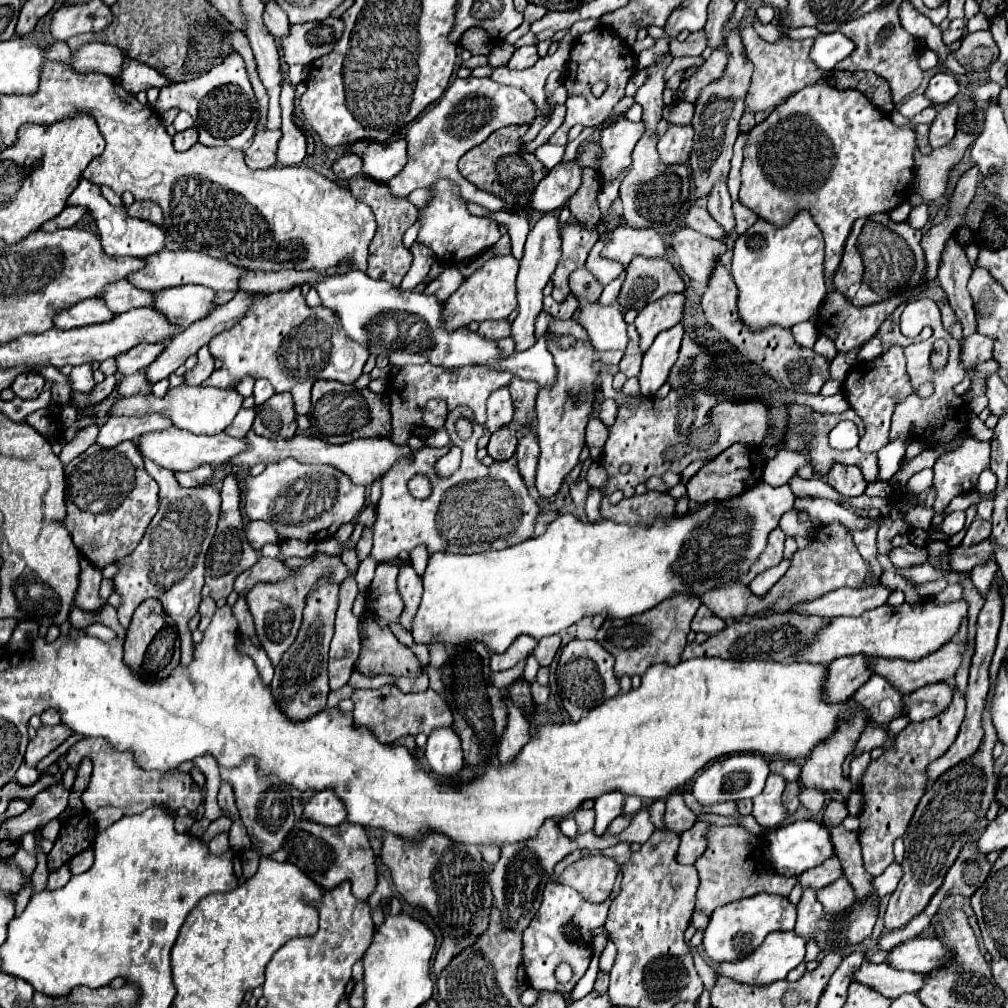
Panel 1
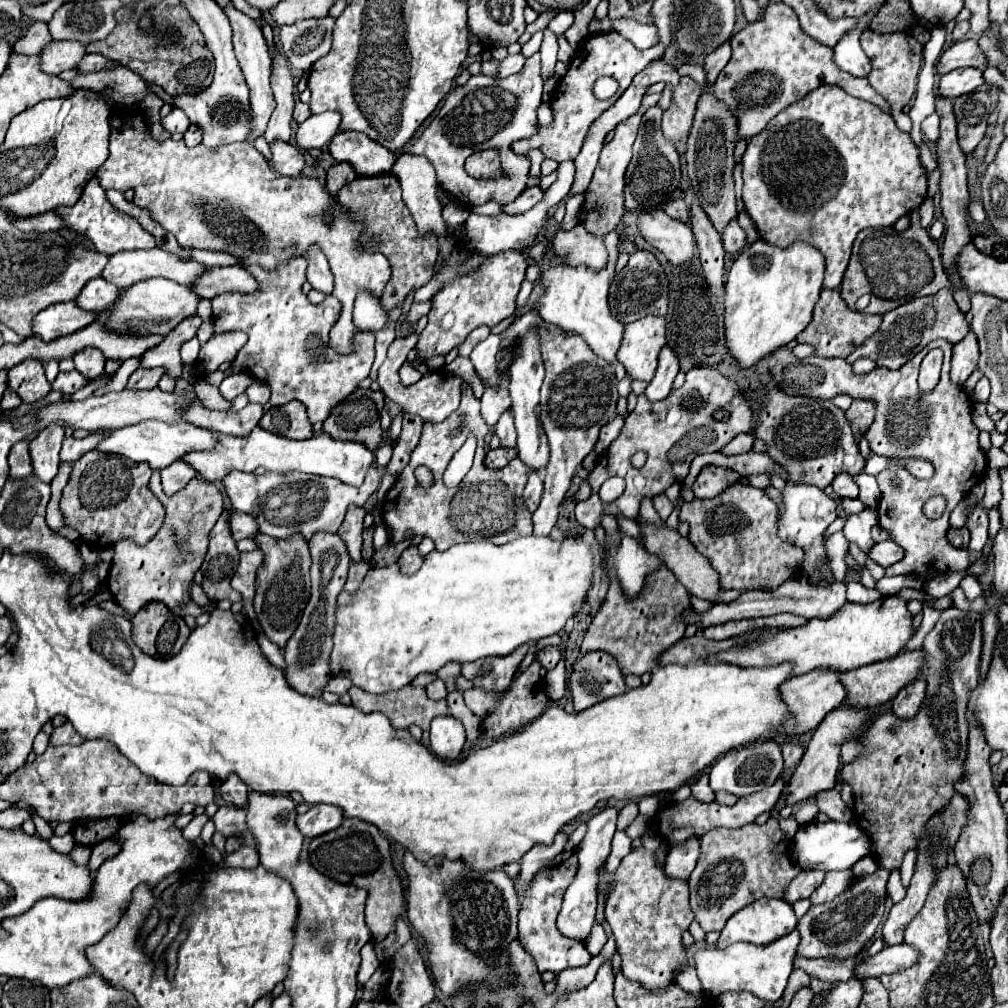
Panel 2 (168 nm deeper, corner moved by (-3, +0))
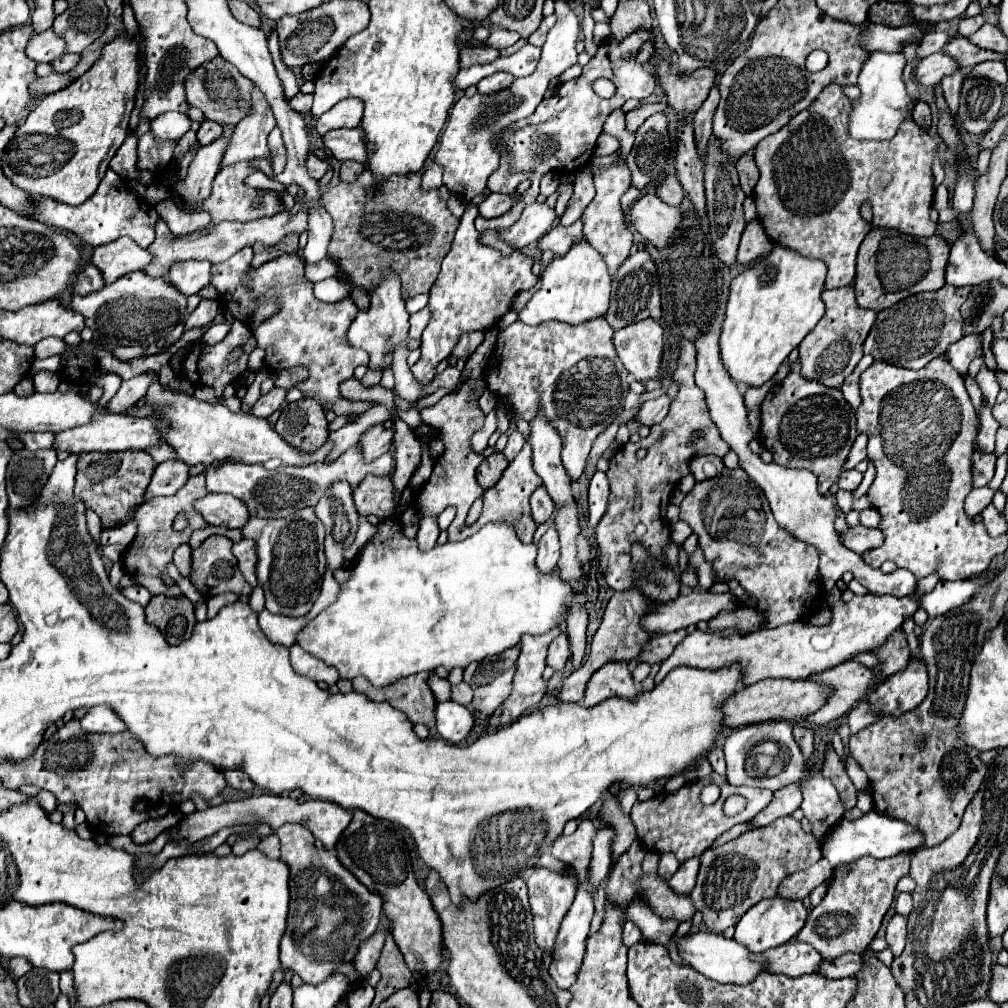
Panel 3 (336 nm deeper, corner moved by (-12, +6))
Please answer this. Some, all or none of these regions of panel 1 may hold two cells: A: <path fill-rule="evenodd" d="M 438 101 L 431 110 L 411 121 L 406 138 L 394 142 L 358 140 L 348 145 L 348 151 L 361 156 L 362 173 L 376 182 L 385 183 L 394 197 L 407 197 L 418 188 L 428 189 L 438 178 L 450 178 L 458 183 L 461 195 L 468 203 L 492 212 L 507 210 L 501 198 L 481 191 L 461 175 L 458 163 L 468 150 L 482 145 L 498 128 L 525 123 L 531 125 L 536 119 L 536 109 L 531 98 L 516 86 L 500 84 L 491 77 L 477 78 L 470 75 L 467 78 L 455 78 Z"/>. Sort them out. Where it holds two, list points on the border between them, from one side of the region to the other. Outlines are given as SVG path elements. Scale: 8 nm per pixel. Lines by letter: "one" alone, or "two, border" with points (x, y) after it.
A: two, border (406, 138), (408, 159), (404, 168), (383, 182)

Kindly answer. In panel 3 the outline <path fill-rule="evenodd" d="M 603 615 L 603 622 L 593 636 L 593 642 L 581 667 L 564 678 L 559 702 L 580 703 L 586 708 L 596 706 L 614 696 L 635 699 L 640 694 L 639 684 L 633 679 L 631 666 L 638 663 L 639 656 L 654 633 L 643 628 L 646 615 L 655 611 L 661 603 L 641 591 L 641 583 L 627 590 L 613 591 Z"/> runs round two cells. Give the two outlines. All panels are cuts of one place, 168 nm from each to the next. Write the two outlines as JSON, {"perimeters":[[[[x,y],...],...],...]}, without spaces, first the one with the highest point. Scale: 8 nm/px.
{"perimeters":[[[[637,583],[627,590],[613,591],[611,599],[608,601],[603,615],[603,622],[593,636],[593,642],[589,652],[587,652],[581,667],[575,669],[571,675],[564,678],[559,702],[580,703],[584,697],[587,681],[591,675],[602,668],[603,664],[612,661],[623,661],[627,665],[638,663],[639,656],[647,642],[651,640],[654,633],[643,628],[642,621],[646,615],[655,611],[661,603],[647,596],[641,591],[641,583]]],[[[612,661],[603,664],[587,681],[582,706],[596,706],[603,700],[614,696],[623,699],[635,699],[640,694],[639,684],[633,679],[632,669],[623,661]]]]}

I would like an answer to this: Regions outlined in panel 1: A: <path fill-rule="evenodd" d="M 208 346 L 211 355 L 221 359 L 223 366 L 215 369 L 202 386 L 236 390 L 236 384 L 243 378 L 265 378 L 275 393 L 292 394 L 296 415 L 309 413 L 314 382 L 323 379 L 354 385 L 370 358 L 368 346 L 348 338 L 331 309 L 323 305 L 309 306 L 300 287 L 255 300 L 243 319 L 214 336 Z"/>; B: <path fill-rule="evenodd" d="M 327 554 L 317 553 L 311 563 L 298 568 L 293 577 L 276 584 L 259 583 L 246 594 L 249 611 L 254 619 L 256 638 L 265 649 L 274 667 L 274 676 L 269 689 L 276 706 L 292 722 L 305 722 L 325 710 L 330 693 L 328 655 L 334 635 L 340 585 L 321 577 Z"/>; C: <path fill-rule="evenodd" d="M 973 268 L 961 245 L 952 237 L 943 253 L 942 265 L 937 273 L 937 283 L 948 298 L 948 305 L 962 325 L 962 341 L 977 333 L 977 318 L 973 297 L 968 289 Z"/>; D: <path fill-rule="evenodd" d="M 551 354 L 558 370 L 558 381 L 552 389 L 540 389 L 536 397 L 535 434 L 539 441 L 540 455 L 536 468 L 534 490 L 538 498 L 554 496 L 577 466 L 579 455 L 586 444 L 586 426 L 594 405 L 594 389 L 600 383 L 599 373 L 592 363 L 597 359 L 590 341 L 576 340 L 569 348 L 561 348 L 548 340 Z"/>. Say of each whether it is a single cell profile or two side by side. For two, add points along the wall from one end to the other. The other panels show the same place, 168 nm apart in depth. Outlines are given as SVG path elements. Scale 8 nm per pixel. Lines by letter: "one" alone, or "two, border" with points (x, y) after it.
A: one
B: two, border (323, 578), (308, 594), (302, 612), (300, 628), (294, 640), (274, 667)
C: one
D: one

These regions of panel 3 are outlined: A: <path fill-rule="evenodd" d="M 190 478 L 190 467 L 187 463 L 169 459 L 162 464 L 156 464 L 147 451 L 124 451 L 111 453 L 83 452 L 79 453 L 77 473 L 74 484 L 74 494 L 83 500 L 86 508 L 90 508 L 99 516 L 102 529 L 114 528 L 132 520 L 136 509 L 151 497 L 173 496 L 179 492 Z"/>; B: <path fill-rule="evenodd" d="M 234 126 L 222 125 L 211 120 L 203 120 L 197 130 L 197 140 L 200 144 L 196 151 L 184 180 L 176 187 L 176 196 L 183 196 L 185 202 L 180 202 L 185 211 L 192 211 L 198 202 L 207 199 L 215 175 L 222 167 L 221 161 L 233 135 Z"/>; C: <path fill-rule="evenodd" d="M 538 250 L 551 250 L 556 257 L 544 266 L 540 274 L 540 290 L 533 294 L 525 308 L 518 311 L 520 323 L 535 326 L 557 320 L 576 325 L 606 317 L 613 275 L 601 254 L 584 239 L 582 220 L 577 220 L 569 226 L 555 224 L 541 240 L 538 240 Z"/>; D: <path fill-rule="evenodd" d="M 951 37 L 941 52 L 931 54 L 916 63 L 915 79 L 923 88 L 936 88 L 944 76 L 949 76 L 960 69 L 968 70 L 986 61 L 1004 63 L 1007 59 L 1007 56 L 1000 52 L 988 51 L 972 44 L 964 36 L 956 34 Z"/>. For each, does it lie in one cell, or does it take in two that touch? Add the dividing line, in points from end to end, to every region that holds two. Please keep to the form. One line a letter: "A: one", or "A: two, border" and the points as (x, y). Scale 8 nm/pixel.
A: two, border (157, 464), (154, 467), (150, 482), (144, 493), (146, 498)
B: two, border (223, 125), (222, 132), (217, 138), (200, 146)
C: two, border (584, 239), (578, 240), (565, 253), (556, 257)
D: two, border (942, 51), (953, 57), (962, 68)

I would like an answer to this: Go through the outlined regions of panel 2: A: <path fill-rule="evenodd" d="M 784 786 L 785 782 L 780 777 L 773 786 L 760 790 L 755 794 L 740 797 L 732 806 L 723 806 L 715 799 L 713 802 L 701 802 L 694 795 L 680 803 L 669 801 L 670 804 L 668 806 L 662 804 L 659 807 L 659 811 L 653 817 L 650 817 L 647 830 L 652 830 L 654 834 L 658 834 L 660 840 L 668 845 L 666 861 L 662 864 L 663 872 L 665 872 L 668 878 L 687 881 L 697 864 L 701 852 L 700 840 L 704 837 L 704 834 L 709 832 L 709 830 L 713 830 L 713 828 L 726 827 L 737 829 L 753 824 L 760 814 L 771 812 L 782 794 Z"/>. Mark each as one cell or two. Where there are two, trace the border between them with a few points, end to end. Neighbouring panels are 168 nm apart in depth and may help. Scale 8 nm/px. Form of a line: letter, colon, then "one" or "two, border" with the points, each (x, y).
A: two, border (699, 840), (697, 838), (690, 838), (683, 844), (668, 848)

